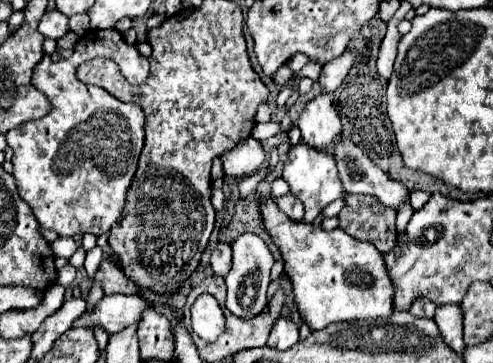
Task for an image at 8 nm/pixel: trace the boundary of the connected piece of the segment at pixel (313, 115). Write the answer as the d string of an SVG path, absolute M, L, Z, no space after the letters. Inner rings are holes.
M334 95L314 97L306 105L306 109L298 121L302 139L312 149L318 149L318 151L326 149L340 137L342 125L340 125L340 117L334 111L332 99L334 99Z

